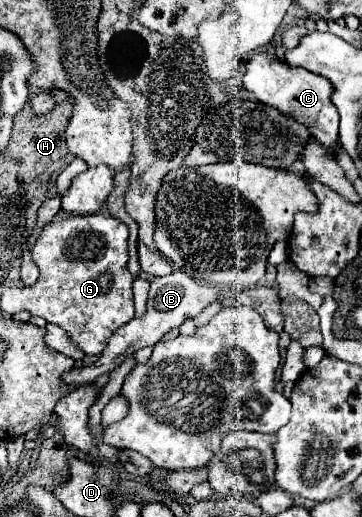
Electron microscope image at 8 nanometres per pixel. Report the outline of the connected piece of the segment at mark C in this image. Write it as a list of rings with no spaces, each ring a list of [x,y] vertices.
[[[256,54],[252,60],[246,62],[246,76],[244,76],[244,86],[248,92],[252,92],[258,102],[266,106],[274,106],[278,112],[294,118],[296,122],[304,124],[308,132],[314,136],[316,142],[332,150],[332,154],[340,152],[340,142],[338,142],[338,110],[332,102],[332,92],[334,86],[330,80],[310,74],[308,70],[296,70],[296,68],[286,68],[284,62],[280,62],[276,56],[270,54]]]

